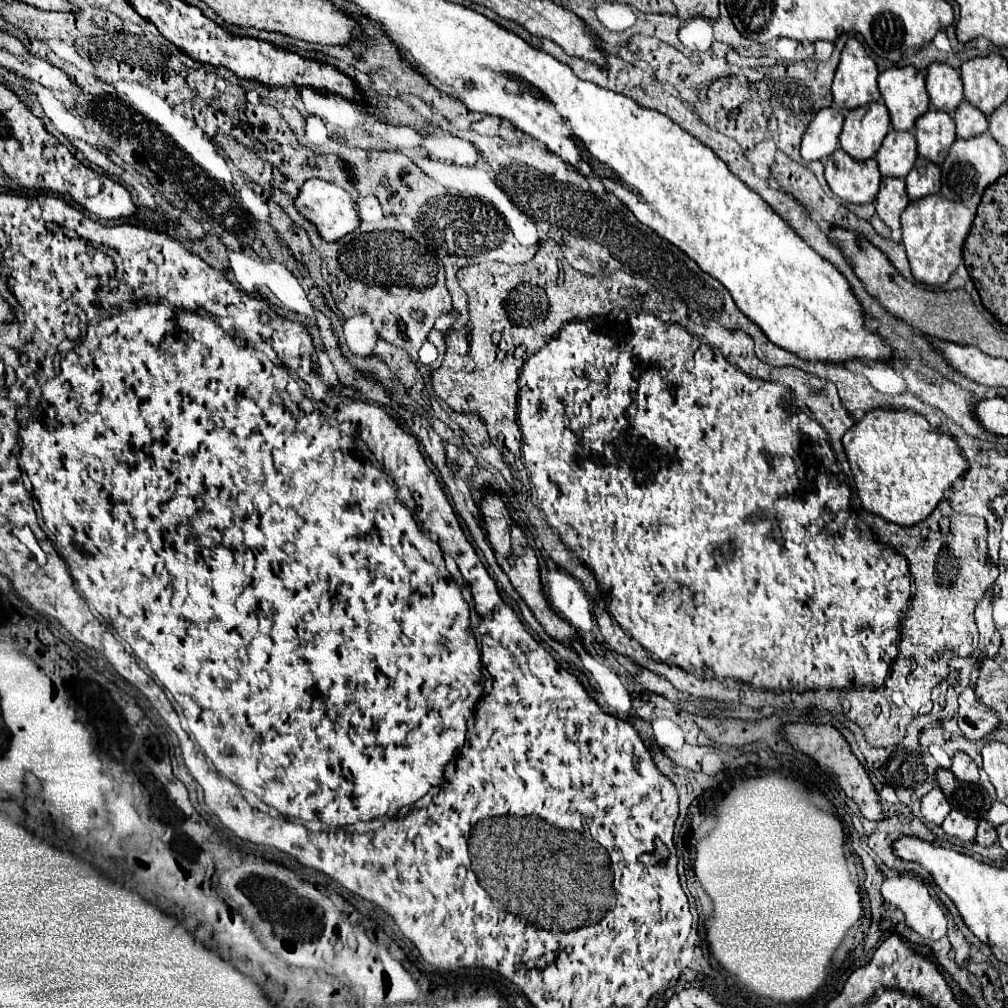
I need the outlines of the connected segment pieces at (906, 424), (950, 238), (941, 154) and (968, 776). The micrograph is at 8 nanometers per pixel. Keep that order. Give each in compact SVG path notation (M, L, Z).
M908 409L868 411L844 435L842 443L854 469L862 507L904 527L924 521L944 499L944 489L970 467L954 437L932 427L924 415Z
M928 195L910 201L901 214L902 243L908 253L912 275L926 285L944 285L962 263L962 243L968 237L974 215L962 203L952 203L942 195Z
M930 109L926 115L916 119L914 137L918 143L918 155L940 165L948 155L948 147L956 139L954 119L944 111Z
M958 751L952 757L952 767L950 771L960 779L960 781L970 781L976 783L978 781L978 765L972 761L970 755Z

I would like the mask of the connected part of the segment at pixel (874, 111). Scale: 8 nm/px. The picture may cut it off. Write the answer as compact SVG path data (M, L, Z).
M874 101L852 109L844 117L840 147L854 159L872 159L890 131L890 115L884 103Z

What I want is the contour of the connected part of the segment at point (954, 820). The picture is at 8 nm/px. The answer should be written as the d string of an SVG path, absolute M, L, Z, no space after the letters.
M950 811L950 815L944 819L944 823L940 827L950 837L956 837L960 841L974 841L978 821L960 811Z

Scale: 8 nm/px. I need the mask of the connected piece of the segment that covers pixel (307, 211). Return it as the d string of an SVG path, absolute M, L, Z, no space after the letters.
M308 179L300 187L300 195L296 197L296 209L318 227L318 233L324 241L338 241L340 237L352 233L360 225L360 217L350 195L342 187L324 179Z

